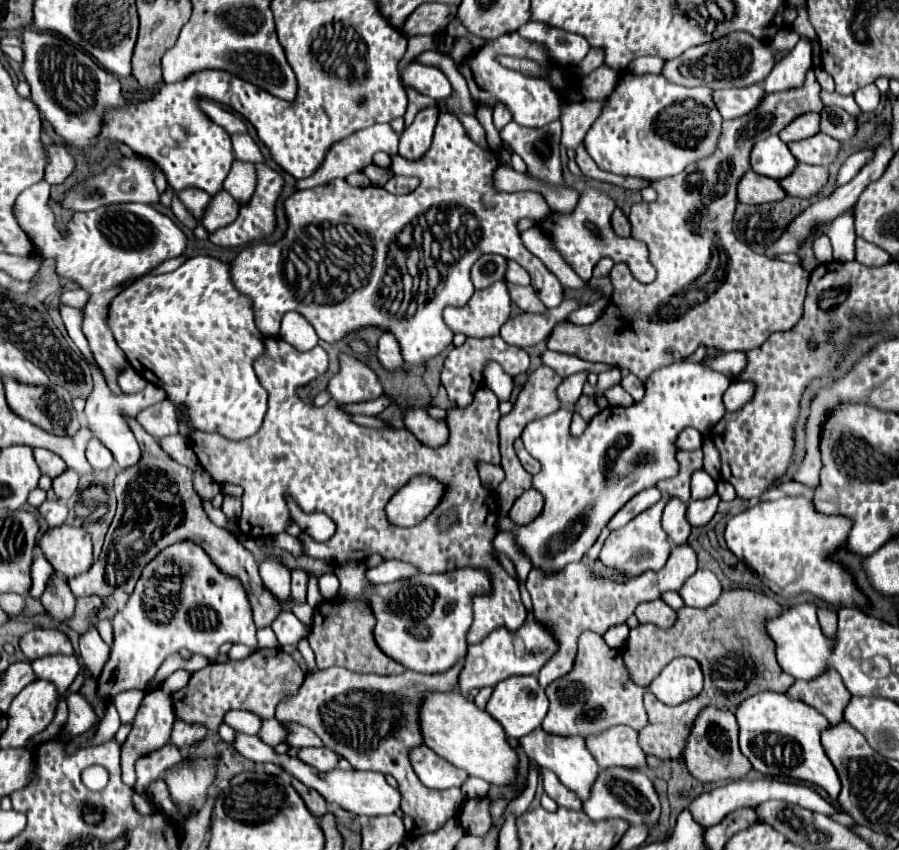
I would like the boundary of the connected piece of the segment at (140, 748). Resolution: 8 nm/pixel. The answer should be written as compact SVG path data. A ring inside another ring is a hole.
M154 690L154 692L148 692L138 708L138 714L134 718L134 726L132 726L132 732L128 734L128 742L124 744L124 752L122 752L122 776L124 776L124 782L128 786L134 786L136 782L136 774L134 774L134 764L140 756L144 754L150 754L158 748L162 748L164 744L170 742L170 730L176 722L176 714L172 710L172 698L162 692L162 690Z

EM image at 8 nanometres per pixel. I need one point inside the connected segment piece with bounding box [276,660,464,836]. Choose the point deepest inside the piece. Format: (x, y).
(378, 733)

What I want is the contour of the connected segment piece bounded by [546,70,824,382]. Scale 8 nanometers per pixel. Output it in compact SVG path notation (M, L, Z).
M810 70L802 88L768 94L754 112L736 120L726 120L722 124L720 142L712 156L688 166L682 174L652 182L658 192L658 200L652 204L634 204L628 218L632 224L632 238L648 246L650 262L656 268L656 280L650 284L640 284L632 278L632 272L626 264L616 264L610 272L614 302L610 302L610 306L604 308L602 316L588 326L576 326L568 320L558 322L546 338L548 350L566 352L588 362L616 364L618 368L628 368L644 382L654 370L692 354L698 344L714 346L724 352L752 350L764 344L770 334L792 330L792 326L796 326L796 322L800 320L800 314L804 312L810 274L802 266L772 260L764 254L752 252L744 242L736 238L732 220L738 204L738 182L750 170L748 158L756 140L780 134L780 130L784 130L800 114L820 114L820 110L824 110L824 102L820 102L820 84Z

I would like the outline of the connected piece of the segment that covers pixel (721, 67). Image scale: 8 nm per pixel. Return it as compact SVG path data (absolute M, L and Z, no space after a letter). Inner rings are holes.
M780 30L774 40L762 42L752 38L750 34L732 32L726 38L720 38L716 42L708 42L696 48L688 48L684 54L680 54L674 60L664 62L662 76L674 84L686 84L686 86L710 86L714 90L720 88L746 88L752 84L762 84L764 78L772 72L772 66L776 66L776 54L788 52L800 36L792 30Z

